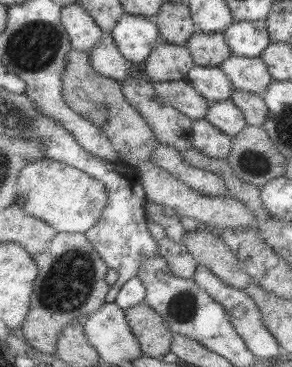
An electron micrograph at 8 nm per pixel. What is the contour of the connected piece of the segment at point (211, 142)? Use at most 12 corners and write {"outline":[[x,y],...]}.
{"outline":[[204,118],[191,121],[192,147],[226,159],[231,137]]}

